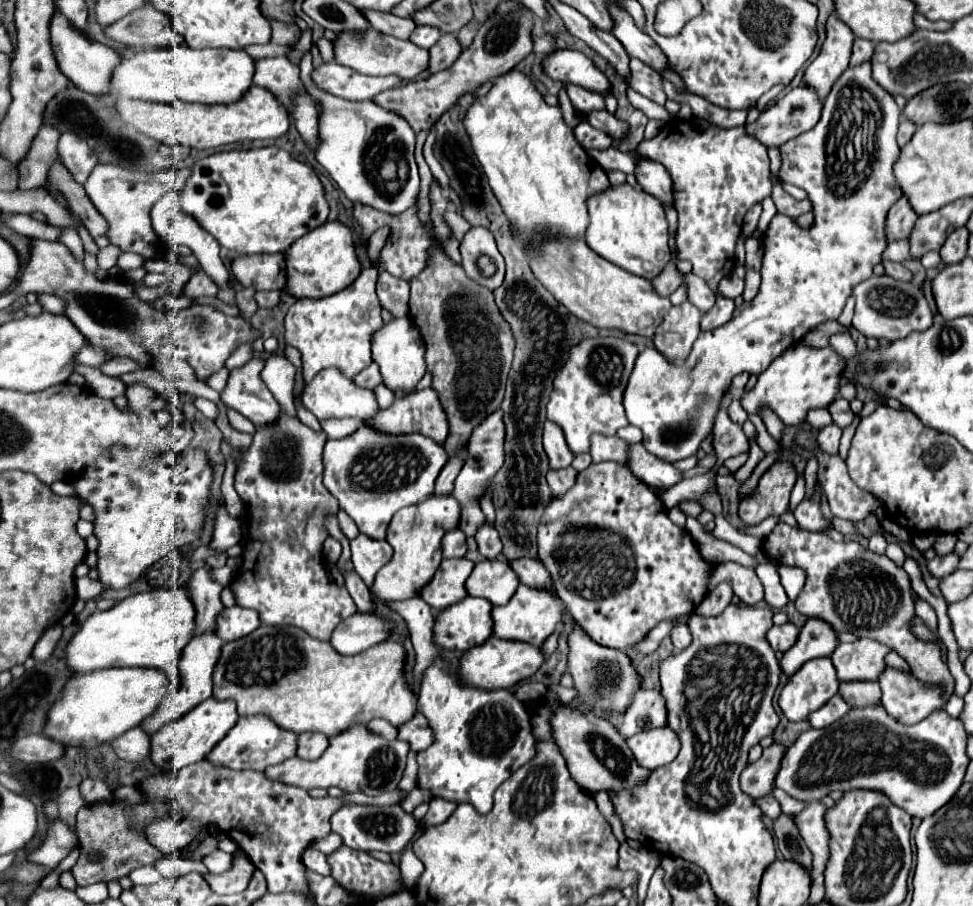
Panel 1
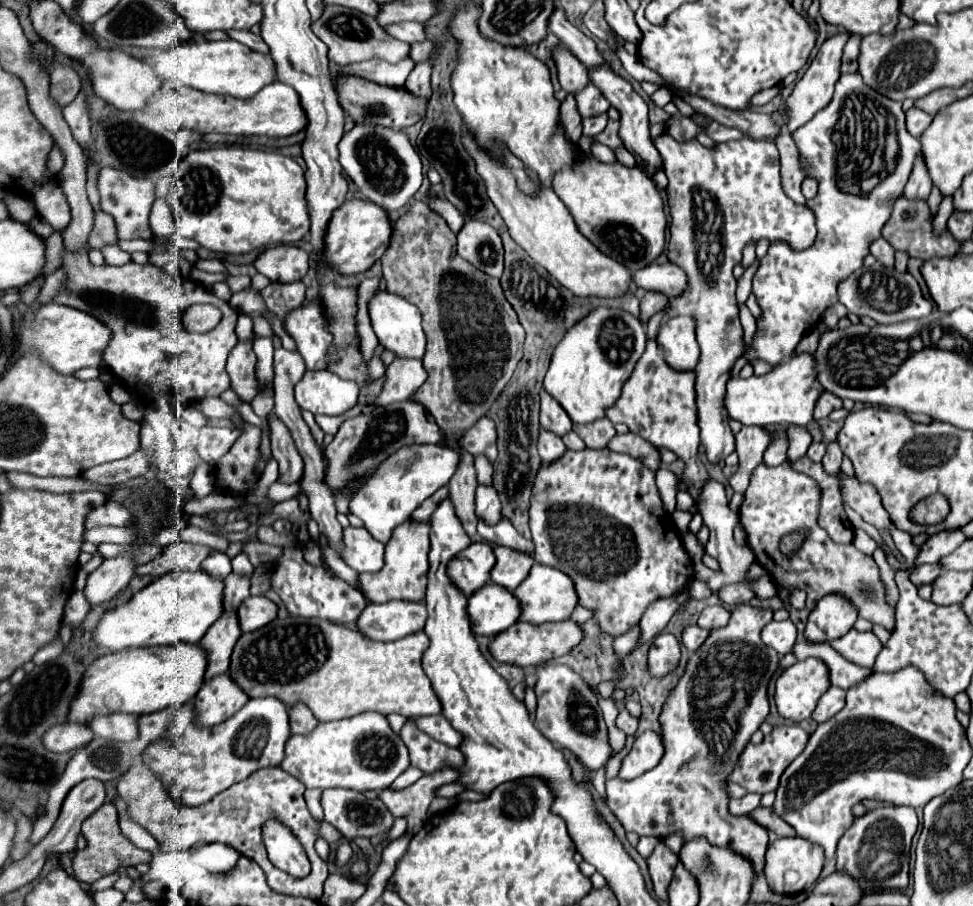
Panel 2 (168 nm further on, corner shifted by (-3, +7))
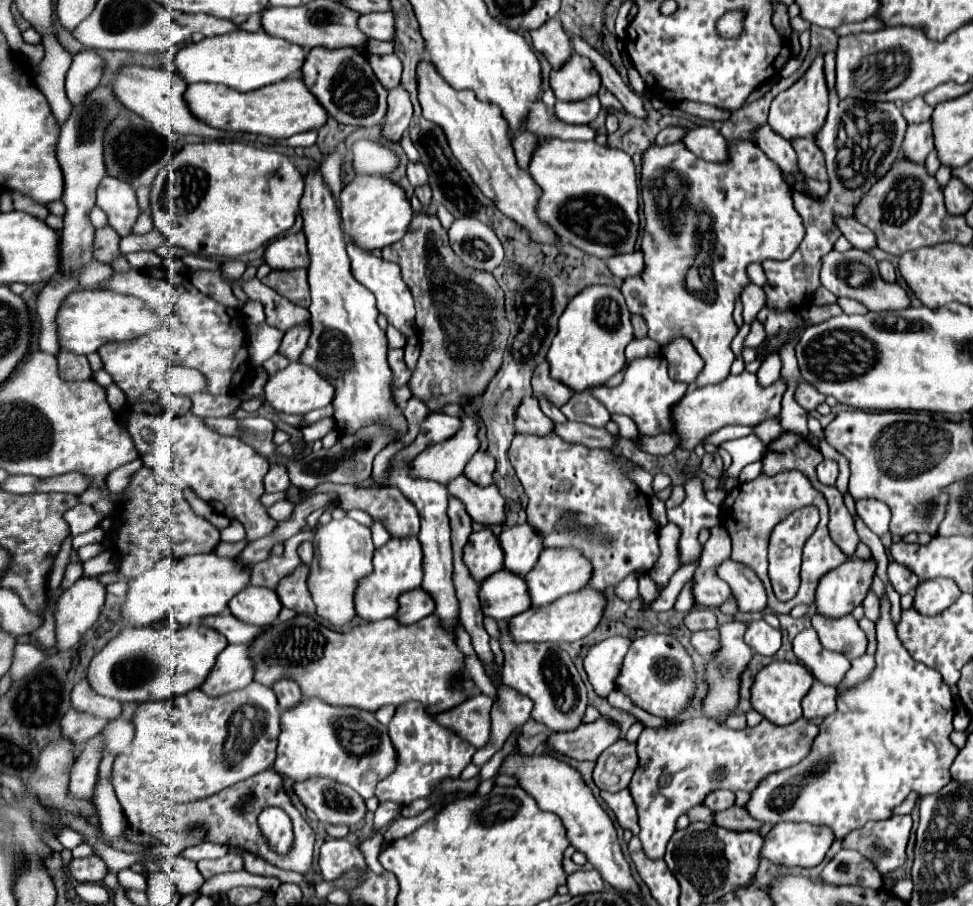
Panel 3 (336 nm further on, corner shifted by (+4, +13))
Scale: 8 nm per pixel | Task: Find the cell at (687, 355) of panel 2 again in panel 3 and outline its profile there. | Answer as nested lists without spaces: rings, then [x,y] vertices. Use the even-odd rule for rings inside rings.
[[[684,338],[680,342],[670,342],[662,348],[662,354],[670,366],[670,378],[694,386],[700,370],[704,368],[704,362],[696,350],[692,350],[690,342],[684,342]]]

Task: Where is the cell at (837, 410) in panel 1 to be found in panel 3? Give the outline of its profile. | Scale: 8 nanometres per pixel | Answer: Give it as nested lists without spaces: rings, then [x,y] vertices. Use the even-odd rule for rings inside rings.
[[[800,382],[796,392],[794,392],[794,400],[806,410],[806,412],[812,412],[816,410],[818,404],[824,402],[824,396],[816,390],[812,390],[812,386],[808,386],[808,382]]]

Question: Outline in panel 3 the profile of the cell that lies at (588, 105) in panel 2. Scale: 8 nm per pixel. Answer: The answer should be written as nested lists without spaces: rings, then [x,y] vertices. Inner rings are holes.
[[[572,50],[572,56],[560,70],[550,72],[550,88],[554,90],[558,100],[574,102],[584,100],[600,90],[600,74],[594,64]]]

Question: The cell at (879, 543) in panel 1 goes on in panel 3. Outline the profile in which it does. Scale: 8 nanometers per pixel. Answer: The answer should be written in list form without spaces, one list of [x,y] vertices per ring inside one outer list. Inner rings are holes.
[[[888,598],[882,600],[880,604],[880,620],[876,624],[876,634],[878,634],[878,650],[876,650],[876,670],[874,674],[850,688],[848,692],[844,692],[840,698],[838,698],[838,708],[834,714],[830,714],[828,718],[824,718],[824,722],[820,724],[820,734],[816,736],[816,742],[812,744],[812,750],[808,754],[808,758],[804,758],[804,762],[800,762],[800,766],[792,766],[788,770],[778,770],[778,772],[772,772],[770,776],[766,776],[762,782],[758,782],[758,786],[750,792],[750,800],[746,802],[746,810],[750,812],[752,818],[760,820],[762,824],[778,824],[778,822],[812,822],[812,824],[824,824],[824,826],[830,826],[836,834],[836,840],[842,840],[846,834],[850,834],[852,830],[858,830],[862,828],[868,820],[884,820],[890,816],[890,810],[896,808],[898,804],[904,802],[904,798],[910,794],[910,792],[918,792],[920,796],[926,796],[926,794],[934,794],[938,790],[942,790],[948,782],[950,782],[950,764],[954,762],[956,758],[956,746],[952,746],[950,742],[950,732],[954,730],[952,728],[952,716],[954,716],[954,700],[952,700],[952,694],[950,694],[950,688],[948,684],[942,680],[940,672],[938,670],[932,670],[928,668],[926,664],[922,662],[916,662],[910,652],[902,646],[898,634],[896,634],[896,628],[890,620],[890,602]]]

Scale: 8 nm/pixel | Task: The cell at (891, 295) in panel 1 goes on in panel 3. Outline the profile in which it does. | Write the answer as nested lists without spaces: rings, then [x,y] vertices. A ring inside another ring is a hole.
[[[850,248],[848,252],[836,252],[836,250],[832,250],[826,256],[822,256],[820,282],[834,296],[854,298],[854,300],[862,302],[868,310],[888,312],[888,310],[900,310],[900,308],[908,308],[910,306],[910,300],[908,300],[906,290],[902,290],[896,282],[892,282],[892,284],[884,282],[880,278],[880,274],[878,274],[876,260],[872,256],[868,256],[866,252],[856,250],[856,248]]]

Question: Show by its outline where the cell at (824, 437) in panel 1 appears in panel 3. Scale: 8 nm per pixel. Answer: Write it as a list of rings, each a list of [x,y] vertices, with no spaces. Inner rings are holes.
[[[824,460],[818,466],[818,480],[826,486],[834,486],[838,478],[838,464],[834,460]]]

